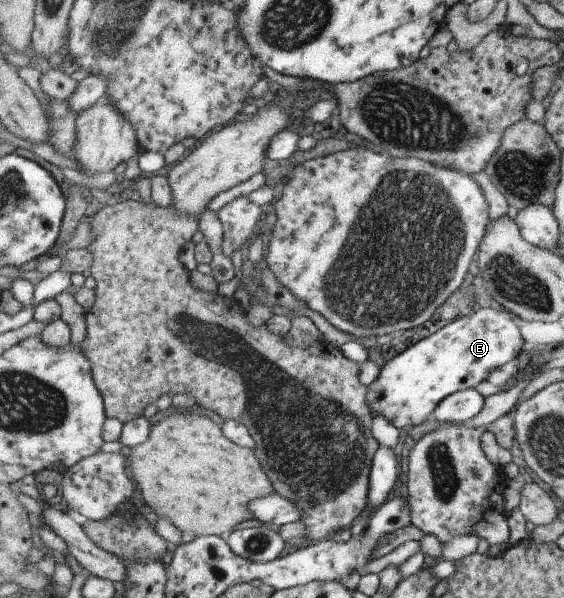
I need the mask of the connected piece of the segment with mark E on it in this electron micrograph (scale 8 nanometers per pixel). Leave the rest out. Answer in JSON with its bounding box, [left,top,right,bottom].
[368,304,533,430]

